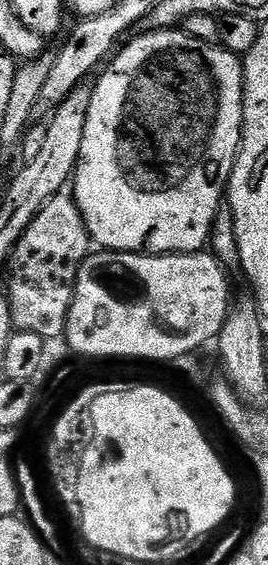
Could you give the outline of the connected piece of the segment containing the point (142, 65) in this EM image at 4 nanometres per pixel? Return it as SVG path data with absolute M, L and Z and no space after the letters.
M148 30L143 34L145 36L130 41L124 49L121 47L107 61L106 67L99 73L100 81L92 88L90 110L86 114L86 126L82 134L80 161L76 164L70 192L76 201L76 209L80 211L80 218L88 231L91 243L100 244L96 246L101 249L109 252L139 252L150 256L199 252L207 245L208 237L212 234L212 223L221 209L228 179L231 178L236 165L236 155L240 153L240 131L244 109L244 65L241 57L220 47L219 43L207 44L198 38L190 38L182 30Z

